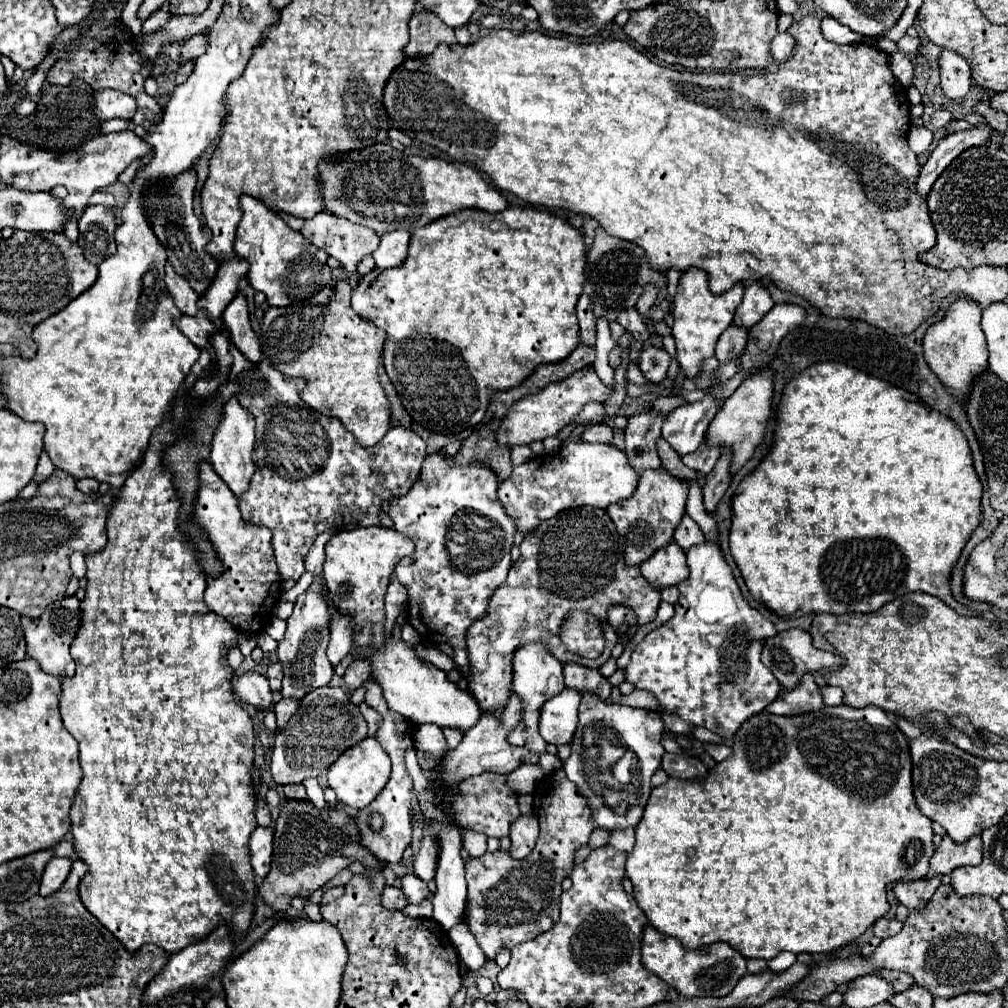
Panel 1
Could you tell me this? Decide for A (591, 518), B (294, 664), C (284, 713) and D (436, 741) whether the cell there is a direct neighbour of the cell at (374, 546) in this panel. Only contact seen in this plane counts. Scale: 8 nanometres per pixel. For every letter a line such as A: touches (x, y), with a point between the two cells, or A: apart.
A: touches (474, 700)
B: touches (323, 582)
C: apart
D: touches (431, 723)

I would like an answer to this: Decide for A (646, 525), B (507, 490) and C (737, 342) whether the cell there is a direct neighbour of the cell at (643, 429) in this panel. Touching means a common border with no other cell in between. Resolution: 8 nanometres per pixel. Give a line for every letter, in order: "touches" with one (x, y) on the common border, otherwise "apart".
A: touches (650, 468)
B: touches (630, 463)
C: apart

